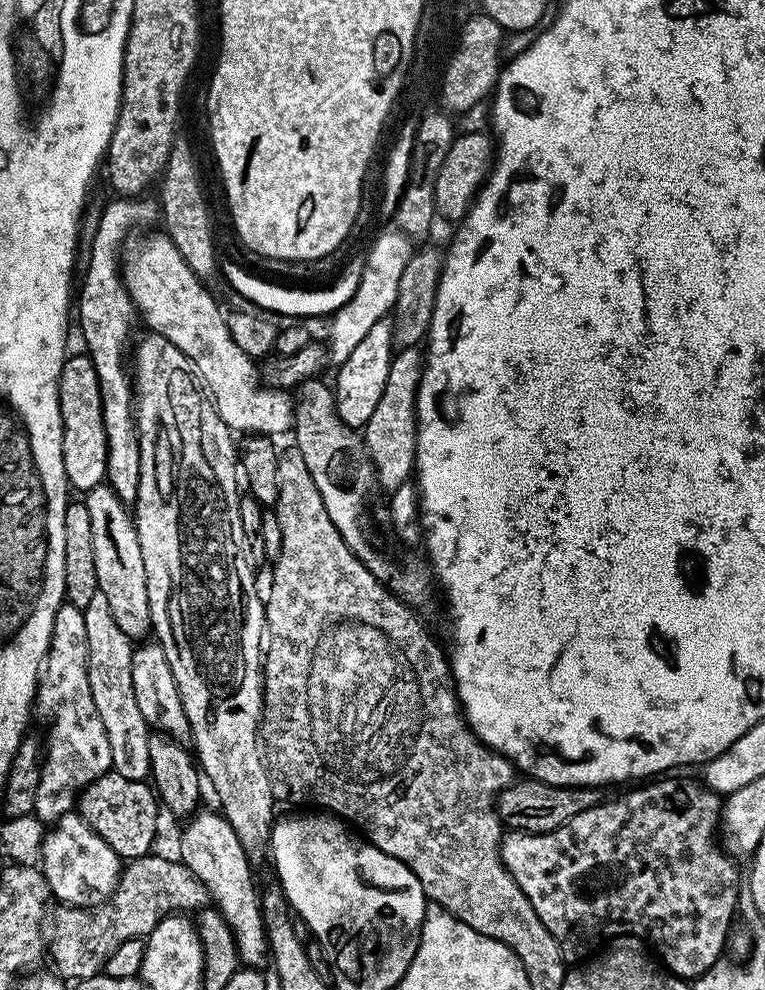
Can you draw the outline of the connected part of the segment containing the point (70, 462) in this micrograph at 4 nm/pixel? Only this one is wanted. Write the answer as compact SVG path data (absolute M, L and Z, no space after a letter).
M86 354L69 355L60 371L58 382L58 402L62 414L62 466L66 466L66 478L73 489L80 494L87 494L92 488L105 483L106 480L106 430L102 422L102 398L98 390L98 374L94 374L94 362Z

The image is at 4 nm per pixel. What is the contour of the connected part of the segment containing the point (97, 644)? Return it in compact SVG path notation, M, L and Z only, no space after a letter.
M96 592L90 606L82 611L86 618L90 694L94 694L98 718L102 718L102 726L106 726L106 738L110 738L112 771L122 774L122 778L127 780L147 781L152 771L148 745L150 729L142 718L142 710L138 710L134 681L130 678L133 641L118 627L118 622L114 622L114 614L110 614L110 606L106 603L106 594Z

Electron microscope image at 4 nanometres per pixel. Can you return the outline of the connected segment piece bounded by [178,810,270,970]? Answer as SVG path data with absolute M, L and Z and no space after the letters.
M200 810L187 821L180 836L179 859L206 886L211 903L220 909L236 939L243 967L263 969L270 960L268 934L264 923L265 909L262 896L256 893L256 880L252 877L250 854L238 842L234 826L219 811Z

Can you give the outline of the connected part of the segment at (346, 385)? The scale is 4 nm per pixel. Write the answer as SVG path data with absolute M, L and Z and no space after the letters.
M382 319L374 322L366 338L362 338L362 342L358 342L358 347L350 353L350 358L335 369L336 413L346 426L360 430L366 422L370 422L370 414L374 414L382 398L382 390L386 390L386 374L390 374L393 355L392 325L387 319Z

